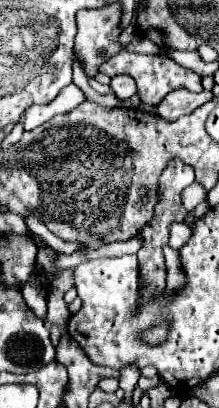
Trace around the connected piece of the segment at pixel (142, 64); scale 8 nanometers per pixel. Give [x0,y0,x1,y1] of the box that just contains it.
[100,50,203,106]

